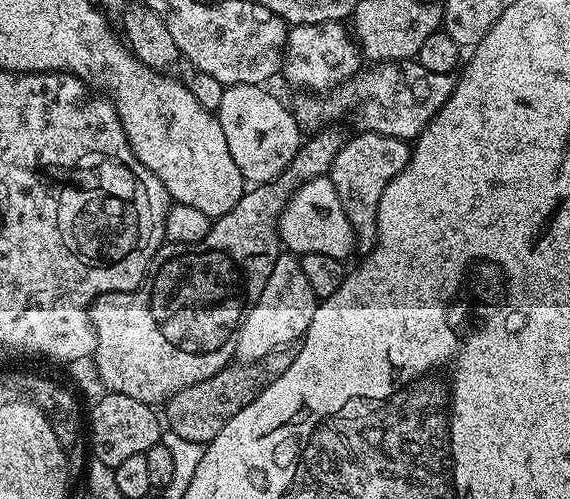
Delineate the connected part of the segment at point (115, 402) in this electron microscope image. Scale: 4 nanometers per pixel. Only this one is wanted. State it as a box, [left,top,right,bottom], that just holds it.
[87,391,163,470]

